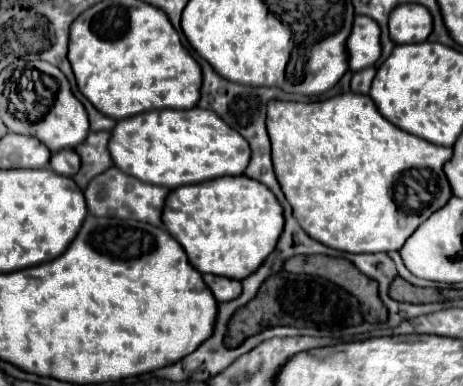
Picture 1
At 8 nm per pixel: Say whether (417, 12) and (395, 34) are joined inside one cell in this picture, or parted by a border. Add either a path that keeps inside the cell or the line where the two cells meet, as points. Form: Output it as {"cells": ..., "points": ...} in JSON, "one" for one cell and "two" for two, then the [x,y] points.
{"cells":"one","points":[[394,23],[392,30]]}

